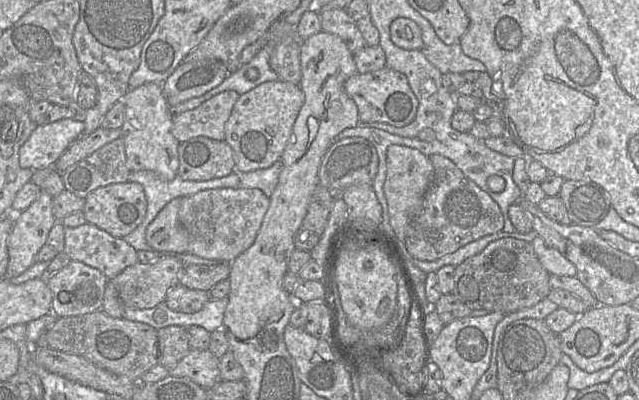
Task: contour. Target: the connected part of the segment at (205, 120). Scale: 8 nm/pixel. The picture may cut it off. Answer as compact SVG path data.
M234 90L221 92L193 110L173 119L173 136L181 143L191 138L205 136L225 140L225 124L240 94Z

